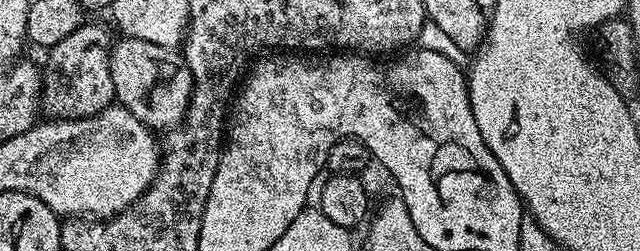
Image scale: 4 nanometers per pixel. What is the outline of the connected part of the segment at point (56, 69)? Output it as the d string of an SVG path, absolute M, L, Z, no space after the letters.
M85 22L74 34L62 38L47 53L48 65L42 68L40 103L45 117L58 120L84 120L113 107L116 91L110 76L110 39L100 24Z

